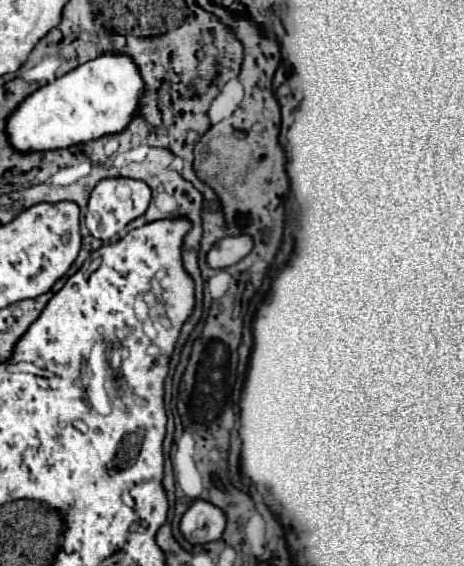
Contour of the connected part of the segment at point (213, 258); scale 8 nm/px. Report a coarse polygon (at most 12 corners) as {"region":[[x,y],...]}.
{"region":[[229,236],[207,252],[207,266],[229,268],[253,248],[249,236]]}

